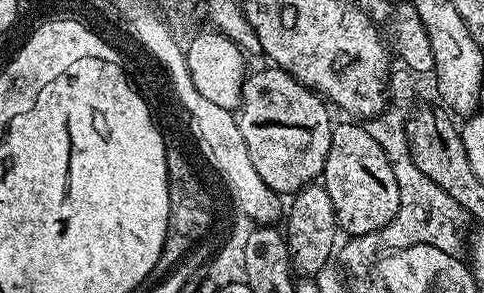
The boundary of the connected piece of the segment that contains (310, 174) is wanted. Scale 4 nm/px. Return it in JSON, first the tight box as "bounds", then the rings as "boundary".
{"bounds":[240,65,334,197],"boundary":[[[269,65],[266,68],[266,71],[257,71],[254,75],[252,72],[241,87],[240,131],[243,141],[247,141],[247,153],[251,153],[255,173],[259,173],[259,177],[263,177],[265,184],[278,196],[289,197],[322,178],[327,153],[331,149],[334,124],[329,123],[330,108],[326,100],[317,92],[309,90],[279,67]]]}

